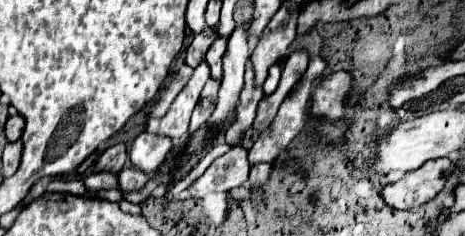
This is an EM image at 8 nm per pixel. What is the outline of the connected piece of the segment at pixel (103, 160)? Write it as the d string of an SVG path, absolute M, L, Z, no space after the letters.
M123 143L113 145L113 147L105 149L105 151L99 155L99 159L97 159L97 163L95 163L95 171L101 171L101 169L103 169L103 171L119 173L121 167L123 167L123 163L125 163L125 159L127 159L127 147L125 147Z

